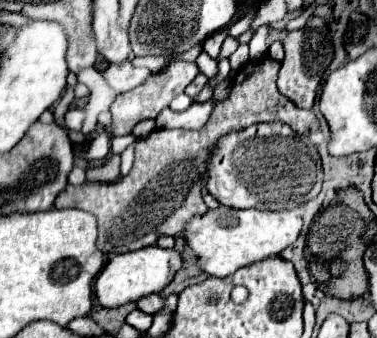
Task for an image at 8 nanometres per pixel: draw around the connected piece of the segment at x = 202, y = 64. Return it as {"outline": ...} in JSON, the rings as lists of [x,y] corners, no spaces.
{"outline":[[[201,52],[201,54],[197,56],[195,64],[199,66],[199,70],[201,70],[207,78],[213,78],[213,76],[217,74],[217,62],[215,62],[211,56],[207,56],[205,52]]]}

